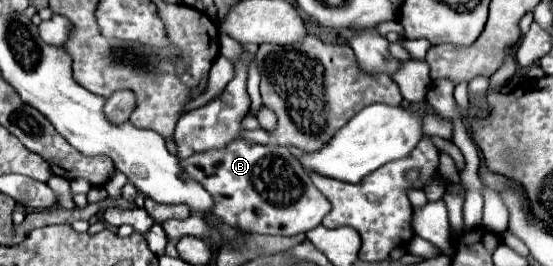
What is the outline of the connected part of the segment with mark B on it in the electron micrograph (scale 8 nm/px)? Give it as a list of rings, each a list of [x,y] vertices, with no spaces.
[[[235,140],[223,150],[193,154],[181,162],[187,174],[201,182],[215,198],[213,214],[229,226],[239,226],[255,234],[295,236],[319,226],[331,212],[329,200],[315,190],[299,160],[283,146],[259,146]]]

